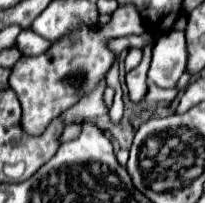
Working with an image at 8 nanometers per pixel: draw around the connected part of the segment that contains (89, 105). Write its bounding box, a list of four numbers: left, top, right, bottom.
[60,86,106,124]

